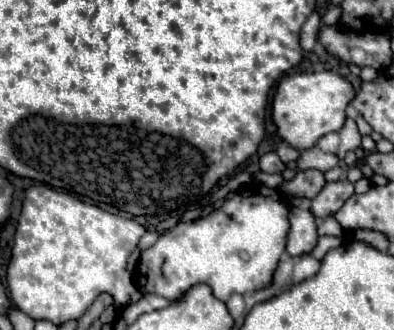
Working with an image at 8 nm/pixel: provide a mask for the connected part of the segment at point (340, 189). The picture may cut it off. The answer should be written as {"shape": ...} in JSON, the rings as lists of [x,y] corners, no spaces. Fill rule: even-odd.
{"shape":[[[333,181],[327,183],[321,193],[311,201],[311,211],[315,217],[329,217],[333,215],[351,195],[355,193],[355,187],[351,181]]]}

